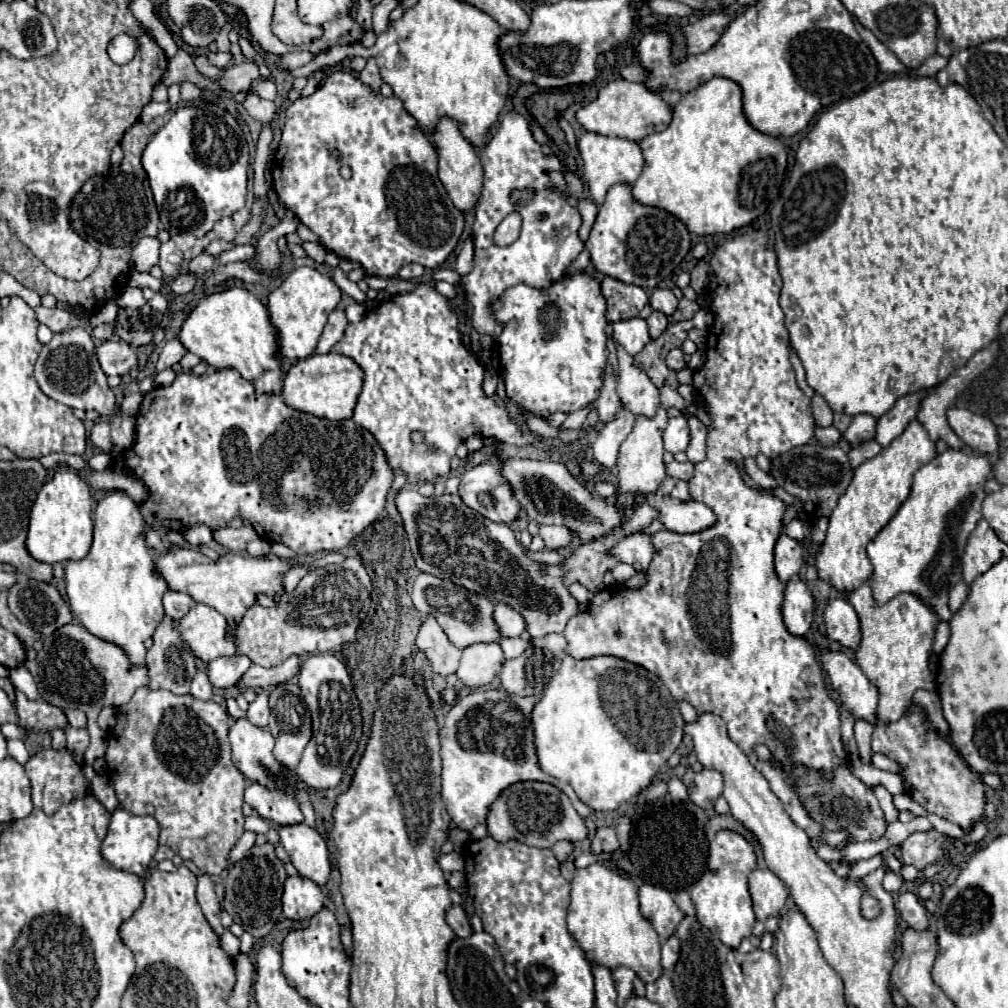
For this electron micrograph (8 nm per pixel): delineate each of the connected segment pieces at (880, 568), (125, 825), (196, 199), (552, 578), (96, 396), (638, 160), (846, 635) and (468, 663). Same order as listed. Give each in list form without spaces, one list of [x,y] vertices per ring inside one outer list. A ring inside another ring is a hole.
[[[947,448],[943,454],[925,464],[915,474],[909,498],[889,520],[889,524],[867,546],[867,556],[875,568],[871,586],[877,604],[885,604],[901,592],[913,592],[919,598],[923,598],[939,614],[943,622],[951,620],[951,612],[947,608],[949,590],[961,580],[961,556],[969,534],[981,520],[981,502],[985,496],[983,484],[989,478],[989,474],[991,474],[991,464],[985,456],[973,456],[969,450],[955,450],[955,448]]]
[[[117,808],[111,816],[111,824],[109,824],[109,832],[103,840],[103,858],[119,868],[119,870],[127,870],[127,872],[133,872],[137,876],[143,876],[143,872],[147,870],[155,850],[157,850],[157,844],[159,844],[159,824],[153,816],[137,816],[137,814],[131,814],[123,808]]]
[[[185,104],[173,110],[171,118],[159,128],[159,132],[147,144],[143,152],[143,168],[153,190],[161,224],[169,234],[191,232],[195,236],[205,236],[217,220],[221,220],[223,216],[231,216],[233,212],[245,206],[249,146],[239,122],[217,104]]]
[[[403,488],[395,496],[395,506],[403,518],[403,528],[411,542],[415,564],[421,572],[451,580],[473,594],[487,594],[493,602],[507,602],[507,606],[517,610],[527,622],[531,640],[553,632],[561,634],[567,622],[581,612],[579,602],[563,582],[561,566],[543,566],[531,560],[527,556],[527,548],[517,542],[507,524],[483,518],[465,506],[459,494],[425,498],[413,488]]]
[[[81,326],[55,334],[53,340],[43,346],[35,362],[35,380],[43,390],[43,394],[53,398],[55,402],[67,404],[71,408],[87,408],[99,414],[107,414],[113,444],[121,446],[123,450],[129,450],[135,444],[135,418],[121,412],[119,404],[115,402],[115,394],[107,384],[107,376],[103,374],[95,358],[93,338]]]
[[[585,130],[579,136],[577,146],[579,146],[579,152],[583,156],[583,172],[587,176],[587,186],[589,186],[591,198],[597,204],[603,204],[605,194],[607,194],[607,190],[613,184],[619,184],[619,182],[633,184],[639,178],[639,174],[643,172],[645,158],[643,158],[643,152],[641,152],[639,144],[633,142],[633,140],[609,138],[609,136],[603,136],[603,134],[595,134],[595,132],[587,132]]]
[[[843,598],[829,600],[825,608],[827,638],[839,642],[845,648],[859,646],[859,618],[853,606]]]
[[[497,642],[471,644],[463,650],[461,666],[455,674],[467,686],[485,686],[501,672],[503,662],[505,662],[505,656]]]

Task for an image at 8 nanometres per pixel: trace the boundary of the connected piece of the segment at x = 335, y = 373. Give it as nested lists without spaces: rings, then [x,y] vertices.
[[[335,352],[313,354],[299,360],[295,366],[291,366],[283,380],[283,400],[287,406],[327,420],[351,418],[359,390],[363,390],[363,370],[355,366],[355,360]]]

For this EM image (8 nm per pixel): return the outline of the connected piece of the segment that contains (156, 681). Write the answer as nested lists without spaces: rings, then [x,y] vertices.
[[[163,618],[161,624],[157,626],[155,634],[153,634],[153,646],[147,650],[147,668],[149,668],[149,688],[151,690],[169,690],[173,694],[187,694],[189,692],[189,684],[191,678],[195,674],[195,654],[191,654],[191,648],[183,642],[179,628],[177,628],[177,620],[173,618]]]

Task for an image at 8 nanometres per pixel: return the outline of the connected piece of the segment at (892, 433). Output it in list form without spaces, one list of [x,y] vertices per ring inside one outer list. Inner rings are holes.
[[[925,390],[899,398],[897,404],[877,420],[875,442],[881,448],[887,448],[893,442],[893,438],[897,438],[907,428],[907,424],[915,418],[917,408],[919,408],[919,400],[923,398],[923,394],[925,394]]]

